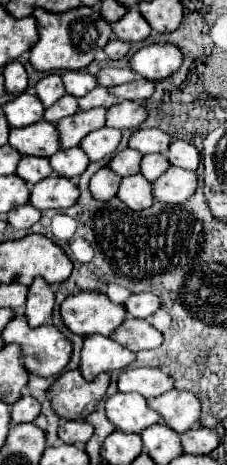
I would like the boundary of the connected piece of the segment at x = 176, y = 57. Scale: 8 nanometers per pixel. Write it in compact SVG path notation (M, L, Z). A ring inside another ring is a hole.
M150 44L130 58L130 68L146 80L164 80L182 64L182 52L172 44Z

